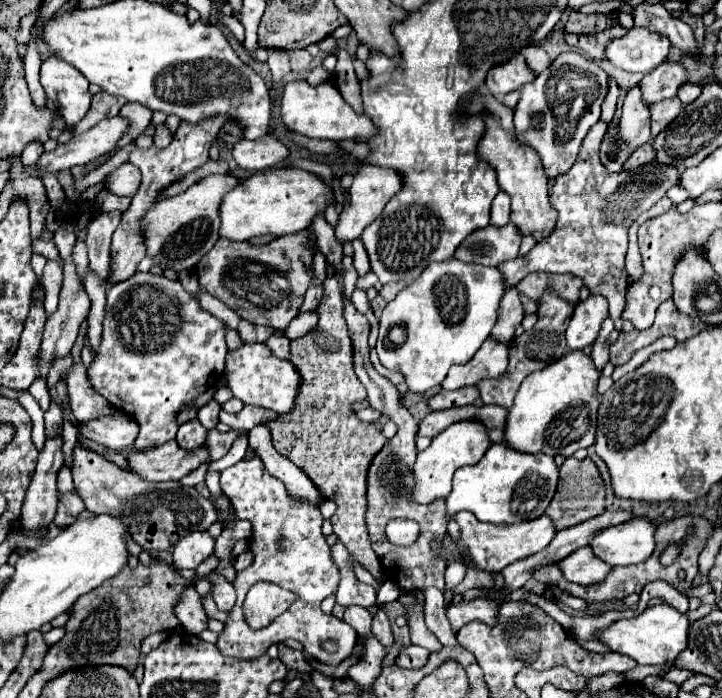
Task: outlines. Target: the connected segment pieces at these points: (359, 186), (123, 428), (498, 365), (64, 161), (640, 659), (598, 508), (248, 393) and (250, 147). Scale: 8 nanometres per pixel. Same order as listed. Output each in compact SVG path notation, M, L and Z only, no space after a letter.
M362 164L358 172L354 174L354 182L350 186L350 200L344 204L340 212L340 220L336 226L336 238L340 242L360 238L362 230L376 220L378 214L382 214L384 206L392 196L396 196L402 190L402 176L394 172L394 168L378 168L374 164Z
M114 412L110 416L102 416L102 418L90 420L86 424L80 424L80 430L86 438L90 438L110 450L124 452L124 450L132 448L134 440L138 438L140 426L136 420L126 418L120 412Z
M492 336L482 344L482 348L472 356L470 362L450 368L442 382L444 390L458 390L464 386L476 386L484 378L498 378L508 368L508 344L498 342Z
M112 116L98 122L86 134L72 138L68 144L58 146L50 154L42 154L38 166L46 172L56 174L58 170L72 168L76 164L88 164L94 158L100 158L118 148L122 136L130 130L130 122L122 116Z
M660 604L646 608L642 614L634 618L614 622L608 630L600 634L600 640L606 642L614 652L632 656L638 664L660 664L674 660L682 650L686 650L688 632L690 632L688 616L668 604Z
M566 458L566 462L560 466L560 480L558 480L558 490L546 508L546 514L554 520L556 528L568 528L576 526L584 520L590 520L606 510L606 486L604 480L596 468L596 464L590 458L576 460L576 458Z
M244 344L242 348L228 352L224 376L228 380L232 394L240 398L244 404L278 406L278 412L284 414L294 410L298 388L302 386L302 376L294 370L294 364L276 358L266 344Z
M266 134L258 140L240 140L234 144L234 160L242 170L258 172L266 168L274 168L278 162L290 156L288 146L284 146L278 138Z

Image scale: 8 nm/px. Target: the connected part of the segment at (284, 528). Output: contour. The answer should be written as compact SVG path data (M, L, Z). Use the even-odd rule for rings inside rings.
M260 458L242 460L226 468L220 480L222 480L220 486L224 494L228 496L228 500L232 502L238 518L246 518L252 522L250 550L254 554L254 562L248 568L236 572L232 586L238 594L238 600L236 600L236 606L230 610L230 618L216 646L224 656L248 660L262 656L270 644L284 642L286 638L296 638L298 642L304 644L304 650L312 654L316 660L338 666L344 658L350 656L356 644L356 630L344 620L324 614L320 608L320 602L326 596L336 592L340 574L338 574L336 564L330 558L328 542L322 536L324 518L319 509L312 504L292 500L288 496L285 485L262 468ZM278 538L284 540L284 552L278 550L276 546ZM256 582L272 582L284 590L292 590L298 594L296 602L284 614L280 614L274 622L270 622L266 628L260 628L260 630L252 630L248 626L244 618L244 610L242 610L244 598ZM328 640L338 644L336 652L328 652L322 648L322 644Z

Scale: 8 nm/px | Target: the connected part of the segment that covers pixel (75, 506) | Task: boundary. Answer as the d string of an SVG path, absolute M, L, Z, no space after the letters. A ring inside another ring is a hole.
M68 492L68 494L60 494L58 498L58 512L56 512L56 518L54 522L58 526L68 526L76 520L76 516L84 510L84 504L82 504L82 498L74 492Z

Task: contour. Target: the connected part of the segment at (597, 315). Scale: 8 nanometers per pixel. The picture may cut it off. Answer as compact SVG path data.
M588 296L574 306L572 320L566 330L566 342L570 350L582 350L598 336L602 322L608 318L608 304L602 296Z

